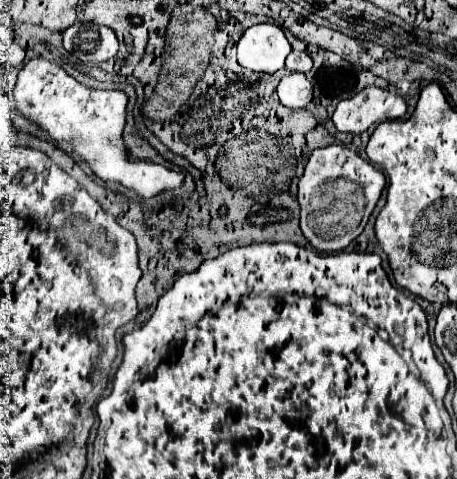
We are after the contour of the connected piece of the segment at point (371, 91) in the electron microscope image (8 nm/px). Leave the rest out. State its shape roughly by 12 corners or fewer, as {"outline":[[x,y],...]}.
{"outline":[[366,86],[338,102],[338,132],[360,134],[372,124],[398,120],[406,102],[388,90]]}

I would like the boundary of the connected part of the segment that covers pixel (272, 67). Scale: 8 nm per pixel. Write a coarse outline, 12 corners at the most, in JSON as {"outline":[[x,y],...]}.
{"outline":[[250,26],[238,42],[238,64],[274,74],[290,42],[280,26]]}

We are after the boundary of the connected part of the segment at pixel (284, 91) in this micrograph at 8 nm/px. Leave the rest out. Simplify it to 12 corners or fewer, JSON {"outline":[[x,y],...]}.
{"outline":[[302,72],[284,76],[276,92],[292,110],[312,100],[312,84]]}

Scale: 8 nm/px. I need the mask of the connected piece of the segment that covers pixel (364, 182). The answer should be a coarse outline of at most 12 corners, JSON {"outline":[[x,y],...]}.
{"outline":[[346,146],[314,150],[300,228],[332,254],[360,236],[384,174]]}

